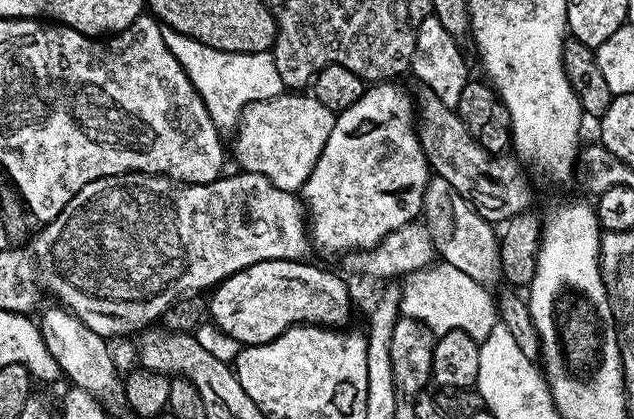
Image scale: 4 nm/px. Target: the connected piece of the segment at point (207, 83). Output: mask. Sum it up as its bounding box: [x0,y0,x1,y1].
[166,35,284,134]

